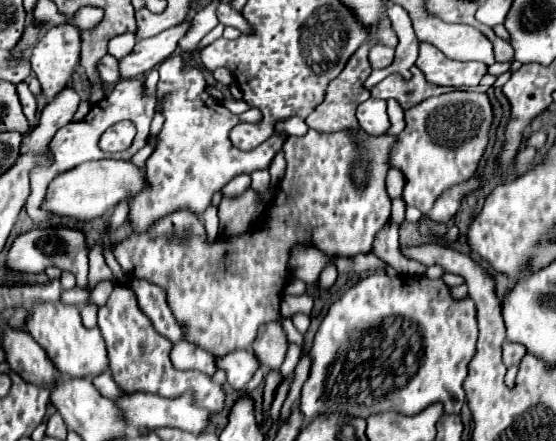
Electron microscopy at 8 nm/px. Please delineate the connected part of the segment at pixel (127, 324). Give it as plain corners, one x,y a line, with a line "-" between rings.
116,285
106,305
98,309
98,329
108,351
108,369
122,391
148,391
166,399
178,399
186,391
192,391
198,407
212,413
218,413
224,407
222,387
212,383
208,375
198,371
178,371
172,367
168,357
172,343
152,329
148,317
138,309
134,293
130,293
128,287

